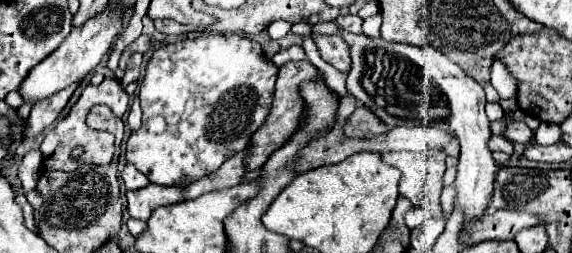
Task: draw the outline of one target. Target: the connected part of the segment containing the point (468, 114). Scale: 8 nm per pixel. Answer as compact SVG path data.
M333 22L329 26L329 34L339 34L347 44L351 52L351 68L347 72L347 92L355 96L363 106L367 106L381 122L385 122L389 128L393 126L433 126L435 128L449 128L457 134L461 142L461 156L457 164L457 178L453 182L455 186L455 200L453 208L463 212L463 226L469 226L471 222L477 222L477 218L483 216L483 210L487 210L487 202L491 202L493 194L493 184L495 184L495 172L497 164L491 156L489 138L491 138L491 128L489 128L489 118L485 114L485 92L475 82L469 74L461 70L455 62L451 62L445 54L431 46L411 46L411 44L399 44L399 42L387 42L383 38L369 38L365 34L351 34L345 30L339 30Z

